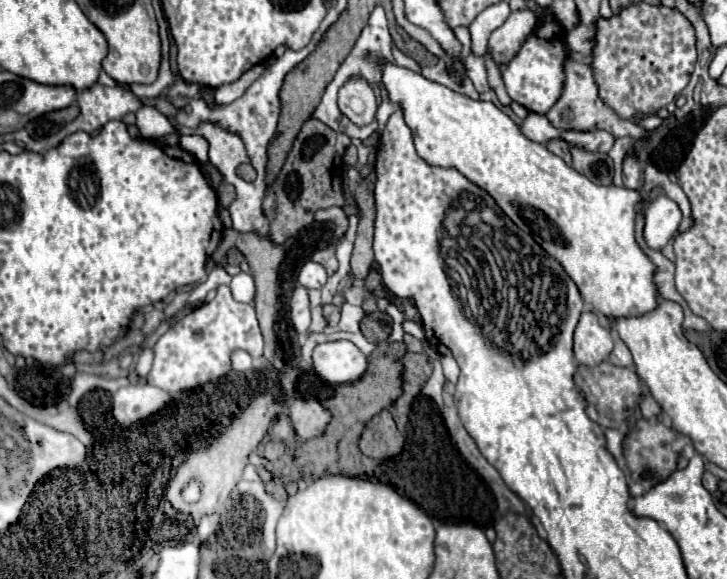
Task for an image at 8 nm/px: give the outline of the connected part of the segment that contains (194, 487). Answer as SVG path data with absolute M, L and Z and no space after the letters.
M192 478L184 488L182 488L182 498L186 498L186 502L196 502L200 498L200 490L202 490L202 484Z

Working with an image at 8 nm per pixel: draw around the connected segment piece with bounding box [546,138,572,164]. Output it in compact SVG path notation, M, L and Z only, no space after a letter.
M556 138L556 140L550 140L550 142L546 142L546 148L550 150L550 152L554 152L556 156L560 156L560 158L564 158L564 162L566 164L570 164L572 162L572 156L570 156L570 144L566 142L566 140L562 140L562 138Z

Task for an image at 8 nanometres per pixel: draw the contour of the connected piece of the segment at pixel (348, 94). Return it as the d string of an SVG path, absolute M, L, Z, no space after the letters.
M350 78L338 92L338 108L354 124L366 126L376 116L376 94L364 78Z

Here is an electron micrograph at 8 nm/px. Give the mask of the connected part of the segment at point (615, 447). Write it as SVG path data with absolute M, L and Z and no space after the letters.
M608 428L606 430L606 444L608 444L608 450L612 452L614 458L622 458L622 440L624 440L624 434L618 432L618 430L612 430Z

